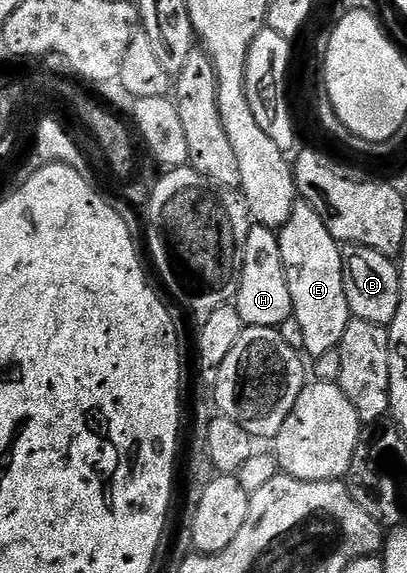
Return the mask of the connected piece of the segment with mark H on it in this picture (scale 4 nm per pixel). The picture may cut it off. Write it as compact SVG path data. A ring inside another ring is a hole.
M252 224L245 239L245 255L241 267L239 290L233 302L235 310L241 315L244 326L278 329L285 319L293 316L287 310L289 283L285 279L285 263L281 263L281 247L276 230L264 225Z

